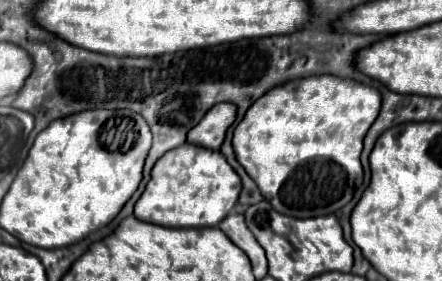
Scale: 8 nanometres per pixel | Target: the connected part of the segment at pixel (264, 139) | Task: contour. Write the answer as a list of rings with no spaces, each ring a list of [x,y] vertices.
[[[334,75],[292,79],[284,87],[272,87],[258,99],[234,129],[234,151],[240,165],[254,179],[260,193],[272,207],[290,217],[320,217],[342,209],[354,197],[356,177],[364,175],[360,165],[362,141],[380,113],[382,95],[378,89]]]

